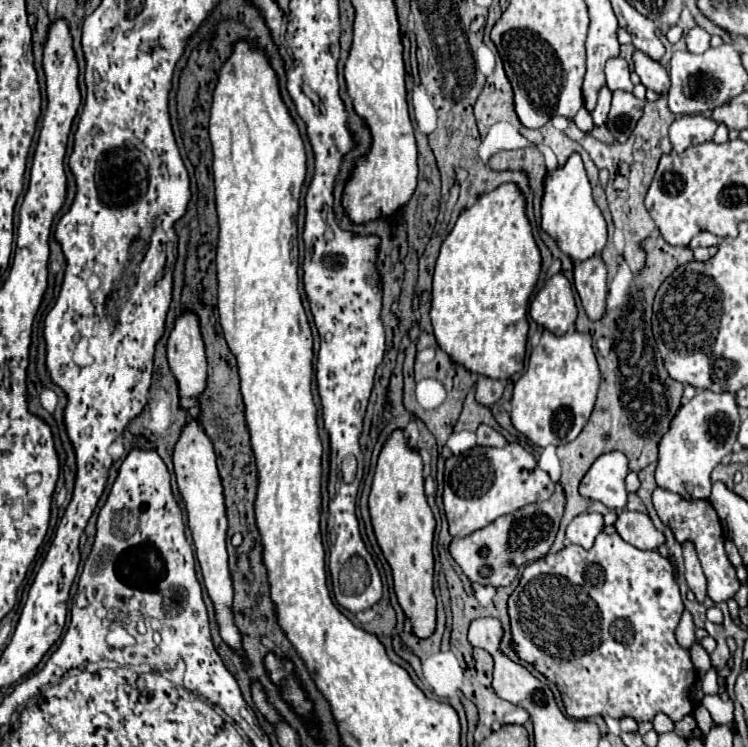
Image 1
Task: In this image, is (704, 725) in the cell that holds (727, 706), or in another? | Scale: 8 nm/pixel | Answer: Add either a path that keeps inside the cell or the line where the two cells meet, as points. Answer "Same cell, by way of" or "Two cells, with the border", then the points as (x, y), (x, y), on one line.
Two cells, with the border (701, 704), (703, 705), (703, 707), (707, 708), (707, 711), (709, 711), (709, 713), (711, 714), (711, 717), (713, 718), (714, 722)

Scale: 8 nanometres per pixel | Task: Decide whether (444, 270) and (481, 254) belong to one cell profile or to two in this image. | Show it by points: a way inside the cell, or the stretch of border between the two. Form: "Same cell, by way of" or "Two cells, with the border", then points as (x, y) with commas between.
Same cell, by way of (444, 265)

